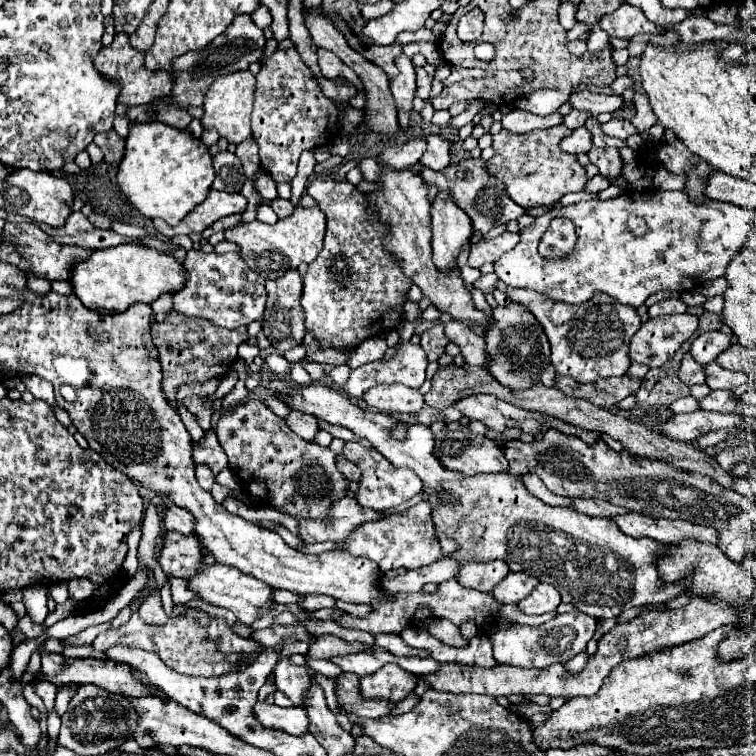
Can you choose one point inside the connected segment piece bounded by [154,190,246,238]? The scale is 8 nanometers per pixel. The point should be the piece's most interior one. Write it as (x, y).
(218, 204)

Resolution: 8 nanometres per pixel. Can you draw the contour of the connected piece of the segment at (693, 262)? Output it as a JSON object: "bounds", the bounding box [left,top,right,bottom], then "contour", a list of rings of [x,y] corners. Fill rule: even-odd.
{"bounds":[494,190,752,308],"contour":[[[628,190],[612,200],[554,206],[536,218],[536,226],[520,232],[520,244],[504,254],[494,268],[508,286],[532,288],[566,304],[588,302],[596,292],[604,292],[620,304],[638,308],[660,290],[686,292],[698,282],[724,276],[728,262],[746,244],[750,230],[752,214],[736,204],[716,200],[694,204],[684,192]],[[556,216],[574,222],[578,240],[574,256],[546,260],[538,252],[538,244]]]}

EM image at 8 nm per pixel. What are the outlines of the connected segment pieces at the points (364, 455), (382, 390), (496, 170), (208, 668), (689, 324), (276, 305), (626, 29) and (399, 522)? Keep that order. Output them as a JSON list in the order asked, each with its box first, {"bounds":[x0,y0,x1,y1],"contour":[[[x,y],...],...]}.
[{"bounds":[343,442,422,510],"contour":[[[346,442],[343,455],[348,461],[358,466],[362,472],[360,486],[356,490],[356,500],[364,508],[390,510],[406,500],[410,500],[418,492],[422,492],[422,480],[410,468],[402,468],[400,472],[396,472],[398,468],[390,466],[390,462],[386,458],[382,458],[382,454],[378,454],[374,448],[366,447],[360,442]]]},{"bounds":[364,386,424,412],"contour":[[[374,386],[364,396],[364,402],[380,412],[418,412],[424,406],[424,396],[408,386]]]},{"bounds":[488,124,586,208],"contour":[[[560,124],[548,130],[534,130],[528,134],[512,134],[506,129],[492,135],[494,156],[488,160],[488,172],[504,182],[510,198],[522,208],[554,206],[568,192],[580,192],[586,188],[586,170],[578,164],[574,154],[560,150],[560,140],[566,138],[570,130]]]},{"bounds":[92,612,242,678],"contour":[[[134,612],[126,624],[98,634],[96,640],[92,642],[92,648],[108,650],[118,644],[156,652],[168,668],[172,668],[174,672],[180,672],[180,674],[188,674],[188,676],[204,676],[204,678],[222,676],[228,672],[238,672],[240,664],[242,664],[242,654],[230,654],[230,658],[226,658],[226,654],[222,654],[218,650],[218,646],[214,646],[214,642],[208,640],[206,626],[202,626],[200,622],[194,622],[194,618],[188,618],[188,616],[174,616],[162,626],[150,626],[150,624],[142,622],[142,618],[138,618],[138,614]]]},{"bounds":[630,314,698,368],"contour":[[[690,314],[650,318],[646,324],[642,324],[642,328],[630,340],[630,360],[648,364],[650,368],[658,368],[674,356],[674,352],[696,332],[696,328],[698,328],[698,318]]]},{"bounds":[262,270,306,352],"contour":[[[288,270],[282,278],[268,280],[266,292],[268,292],[268,302],[266,302],[266,310],[264,310],[264,318],[262,318],[262,332],[266,334],[266,338],[278,352],[286,352],[286,350],[298,346],[306,334],[304,314],[302,314],[302,306],[300,306],[302,278],[300,278],[298,270]]]},{"bounds":[600,4,666,38],"contour":[[[622,4],[612,14],[602,16],[600,28],[614,38],[632,38],[636,34],[664,34],[666,32],[664,28],[650,22],[642,14],[642,10],[638,10],[638,6],[630,6],[630,4]]]},{"bounds":[344,500,448,572],"contour":[[[422,500],[416,506],[408,508],[406,512],[400,512],[392,518],[386,518],[384,522],[366,522],[364,526],[358,526],[350,538],[344,542],[348,552],[352,556],[366,556],[374,562],[378,562],[382,572],[396,570],[396,568],[422,568],[432,562],[438,562],[442,558],[448,558],[448,554],[440,548],[440,538],[436,534],[436,526],[432,522],[432,506],[430,502]]]}]

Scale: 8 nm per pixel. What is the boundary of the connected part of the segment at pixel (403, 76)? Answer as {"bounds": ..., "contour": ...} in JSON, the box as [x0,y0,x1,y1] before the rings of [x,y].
{"bounds":[390,54,416,128],"contour":[[[400,54],[400,58],[396,58],[394,64],[400,70],[400,74],[390,80],[390,92],[396,102],[398,124],[400,128],[406,128],[410,112],[412,112],[412,100],[416,96],[416,72],[414,72],[412,60],[404,54]]]}

